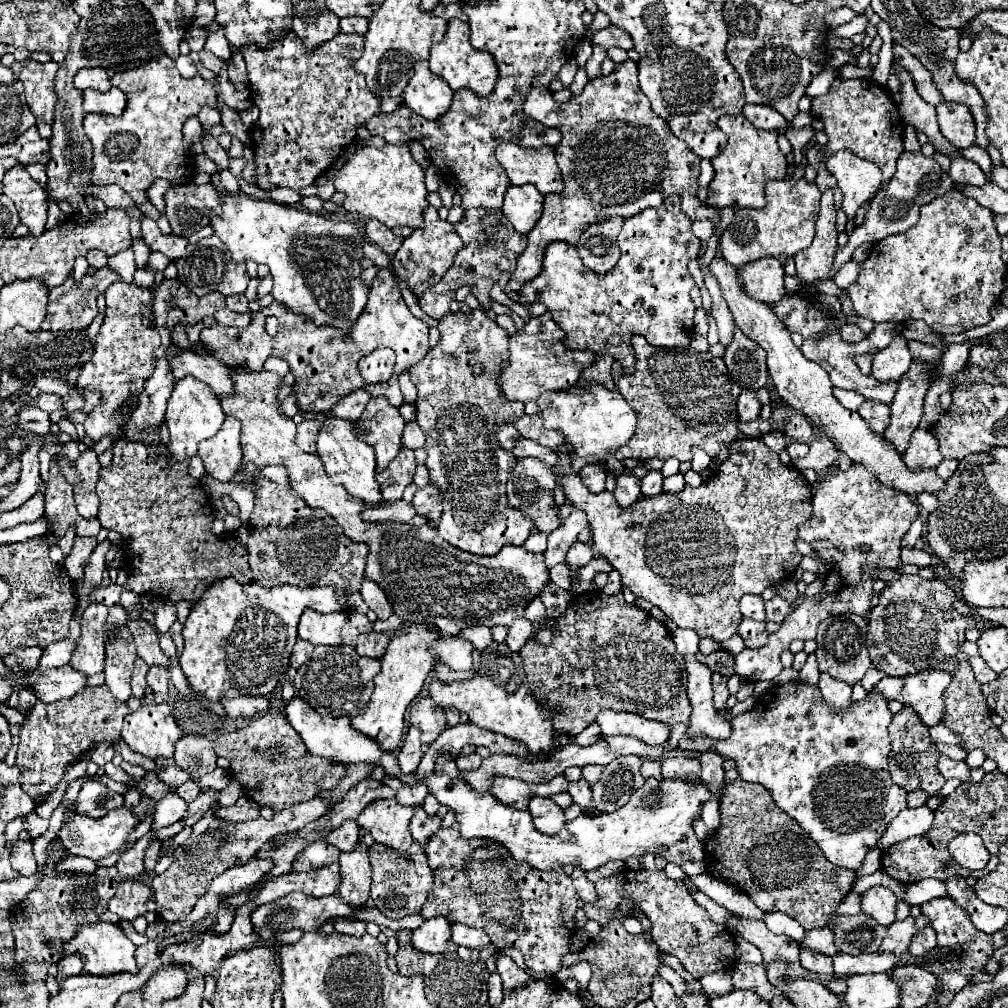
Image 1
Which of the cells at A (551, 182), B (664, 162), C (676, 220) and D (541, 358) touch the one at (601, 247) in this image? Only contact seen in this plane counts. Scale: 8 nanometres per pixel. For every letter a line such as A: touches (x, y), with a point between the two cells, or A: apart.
A: apart
B: touches (596, 223)
C: touches (613, 266)
D: apart

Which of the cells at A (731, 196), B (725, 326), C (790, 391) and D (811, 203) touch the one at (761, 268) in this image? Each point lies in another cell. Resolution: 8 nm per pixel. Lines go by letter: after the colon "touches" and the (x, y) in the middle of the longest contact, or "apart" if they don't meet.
A: apart
B: apart
C: touches (747, 293)
D: touches (758, 259)

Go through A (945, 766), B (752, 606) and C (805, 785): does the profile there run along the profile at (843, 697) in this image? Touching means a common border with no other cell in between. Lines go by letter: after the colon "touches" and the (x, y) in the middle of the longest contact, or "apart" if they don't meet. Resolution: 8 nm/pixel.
A: apart
B: apart
C: touches (827, 705)

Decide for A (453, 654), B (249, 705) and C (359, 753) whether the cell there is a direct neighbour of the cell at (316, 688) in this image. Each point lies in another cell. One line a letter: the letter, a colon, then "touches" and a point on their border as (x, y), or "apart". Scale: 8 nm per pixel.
A: touches (372, 689)
B: apart
C: touches (318, 711)

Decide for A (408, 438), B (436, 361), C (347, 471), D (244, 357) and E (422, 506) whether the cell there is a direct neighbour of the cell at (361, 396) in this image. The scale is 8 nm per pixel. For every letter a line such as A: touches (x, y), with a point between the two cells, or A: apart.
A: apart
B: apart
C: touches (343, 417)
D: touches (351, 393)
E: apart

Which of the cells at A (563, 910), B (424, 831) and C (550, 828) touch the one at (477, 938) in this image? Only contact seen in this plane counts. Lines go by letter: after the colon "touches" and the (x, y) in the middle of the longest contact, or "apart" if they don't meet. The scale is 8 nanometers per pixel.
A: touches (474, 928)
B: apart
C: apart

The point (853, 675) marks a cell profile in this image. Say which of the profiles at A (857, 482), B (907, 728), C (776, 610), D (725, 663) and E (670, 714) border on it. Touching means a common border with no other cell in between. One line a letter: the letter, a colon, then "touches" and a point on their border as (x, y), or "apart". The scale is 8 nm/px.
A: touches (837, 615)
B: apart
C: apart
D: apart
E: apart

